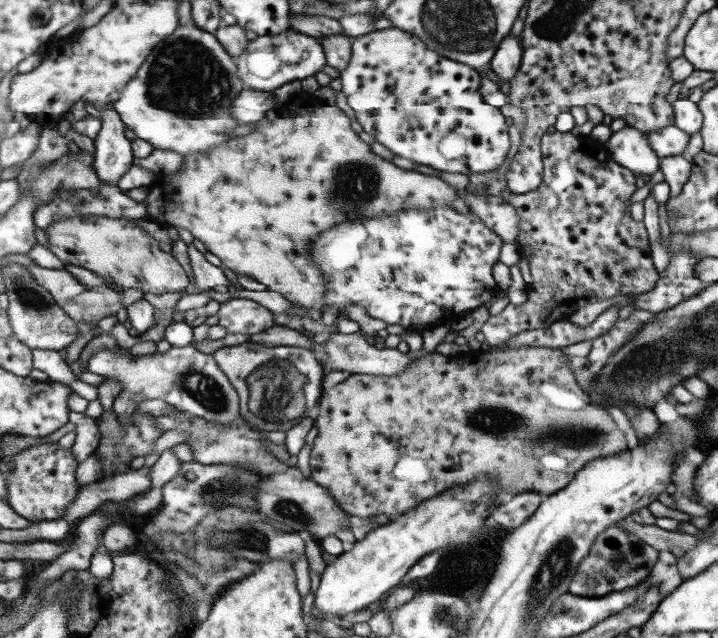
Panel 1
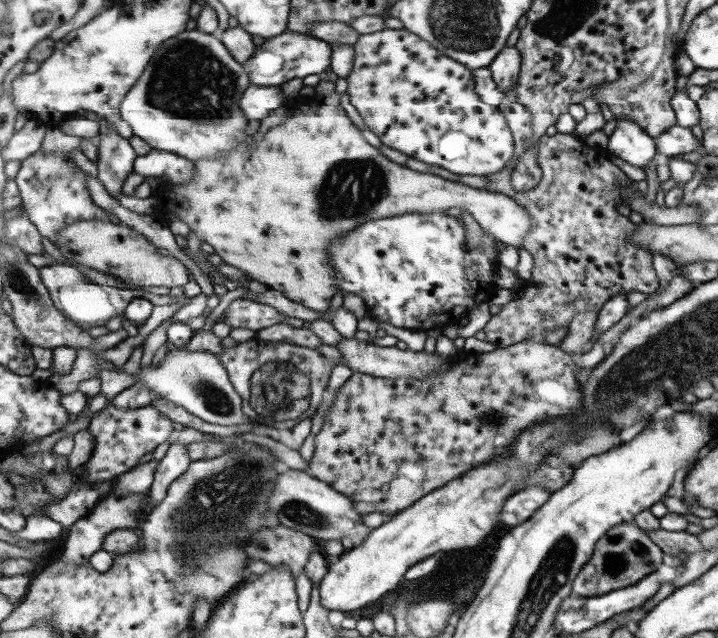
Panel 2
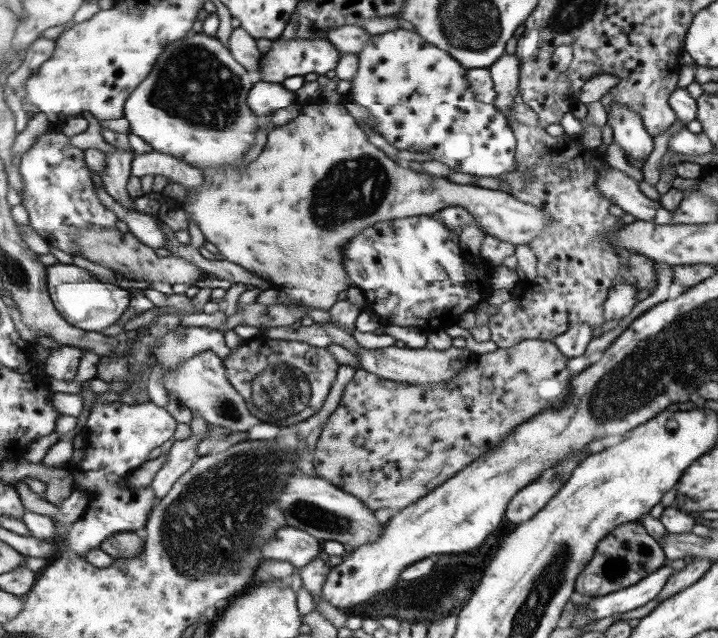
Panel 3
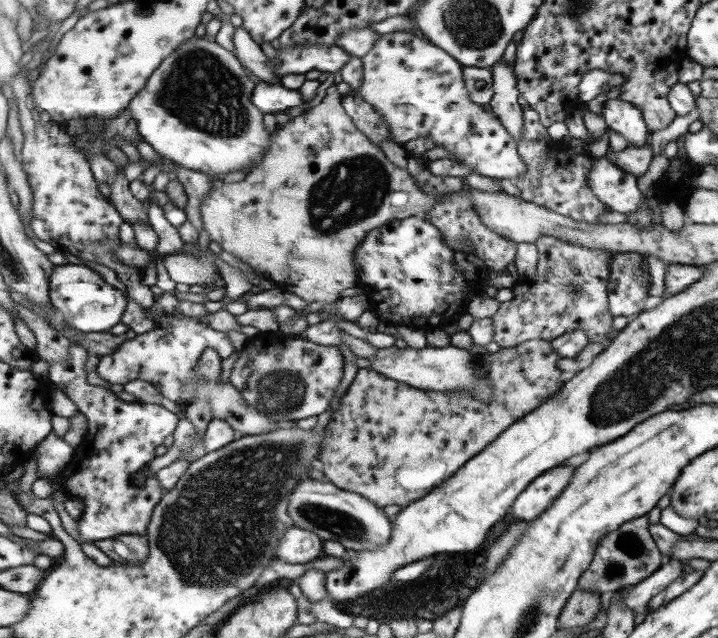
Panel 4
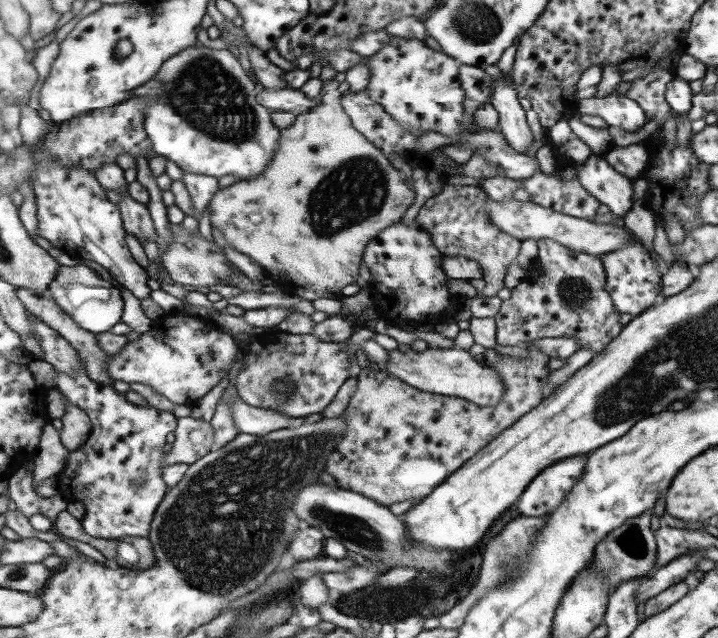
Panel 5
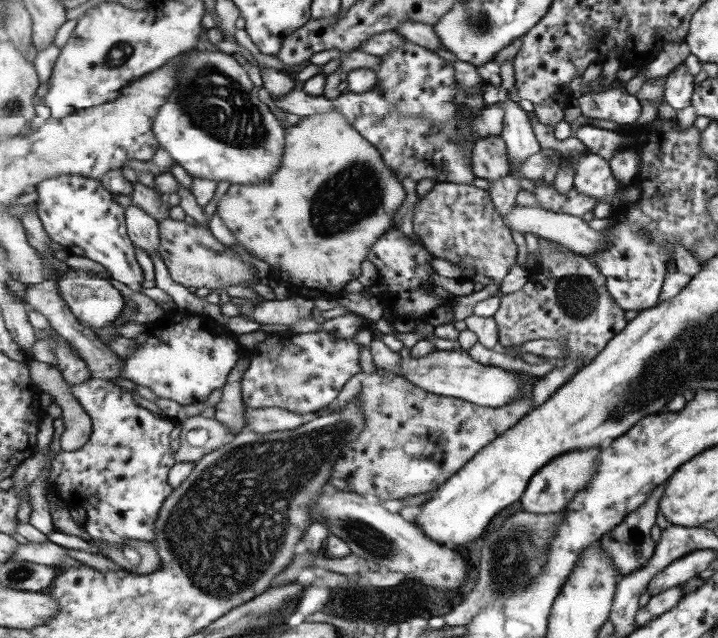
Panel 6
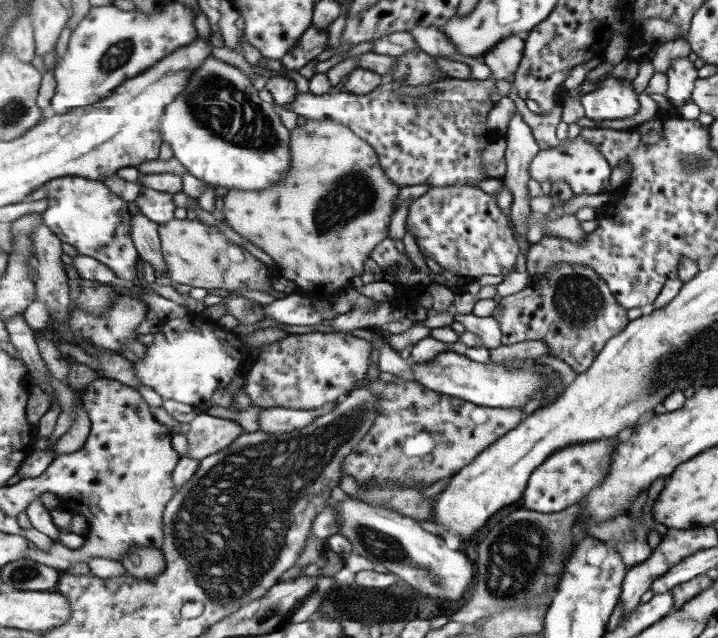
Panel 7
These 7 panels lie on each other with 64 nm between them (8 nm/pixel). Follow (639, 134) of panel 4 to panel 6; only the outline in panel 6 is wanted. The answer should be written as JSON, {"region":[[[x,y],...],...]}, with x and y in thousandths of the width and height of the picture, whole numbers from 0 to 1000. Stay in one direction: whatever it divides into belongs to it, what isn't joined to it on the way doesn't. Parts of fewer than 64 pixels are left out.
{"region":[[[864,127],[855,129],[845,141],[823,144],[806,155],[812,179],[822,185],[836,185],[870,196],[872,205],[884,205],[883,191],[894,179],[891,160],[886,150],[872,147]]]}

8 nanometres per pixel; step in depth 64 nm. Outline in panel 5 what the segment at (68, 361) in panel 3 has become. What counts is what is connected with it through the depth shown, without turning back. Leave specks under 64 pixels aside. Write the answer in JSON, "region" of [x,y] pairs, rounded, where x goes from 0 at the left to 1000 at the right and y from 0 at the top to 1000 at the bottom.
{"region":[[[114,564],[109,585],[81,580],[81,608],[103,633],[117,639],[131,665],[123,693],[95,715],[92,734],[82,745],[85,776],[96,790],[114,790],[118,798],[114,821],[128,842],[149,846],[167,846],[178,840],[208,843],[219,803],[237,771],[230,749],[234,735],[231,713],[235,710],[230,708],[228,699],[234,696],[234,680],[248,671],[248,652],[240,644],[184,632],[175,624],[175,618],[164,614],[157,603],[145,603],[128,596],[120,564]]]}

